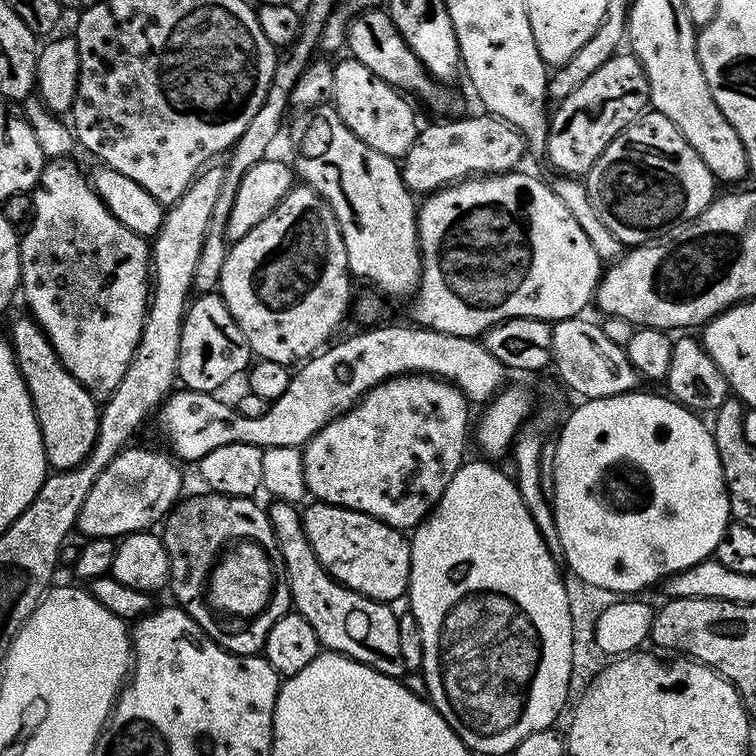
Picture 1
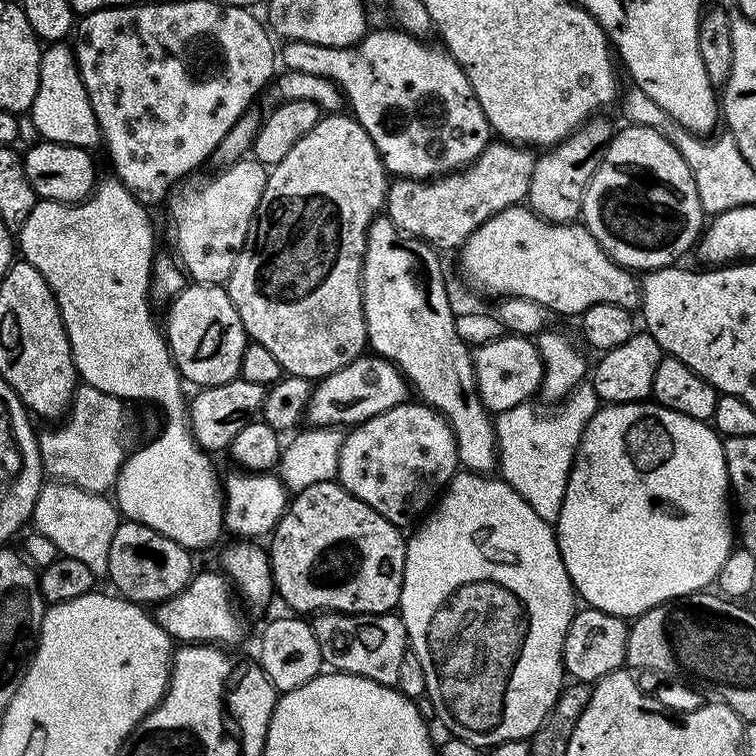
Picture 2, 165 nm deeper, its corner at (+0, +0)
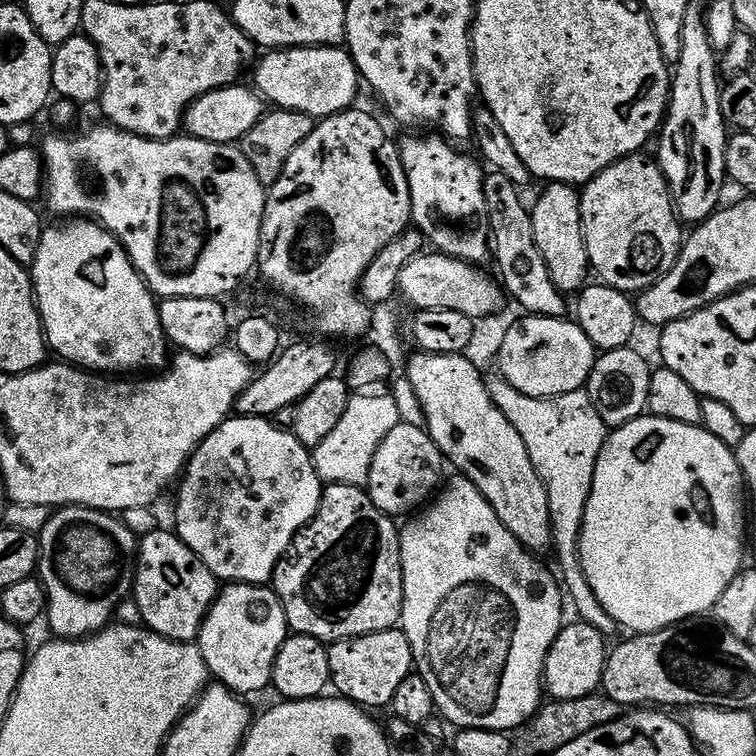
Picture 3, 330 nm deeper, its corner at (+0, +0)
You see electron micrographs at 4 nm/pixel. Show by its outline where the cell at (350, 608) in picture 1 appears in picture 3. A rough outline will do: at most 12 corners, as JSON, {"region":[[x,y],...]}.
{"region":[[399,627],[327,645],[331,687],[391,705],[414,668]]}

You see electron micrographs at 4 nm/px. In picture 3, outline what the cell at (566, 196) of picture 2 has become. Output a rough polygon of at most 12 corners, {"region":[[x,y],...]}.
{"region":[[548,182],[530,204],[534,242],[559,292],[590,276],[580,194]]}

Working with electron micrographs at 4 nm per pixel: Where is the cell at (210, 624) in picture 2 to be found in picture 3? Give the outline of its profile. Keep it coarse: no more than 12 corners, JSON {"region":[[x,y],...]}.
{"region":[[228,582],[195,643],[231,692],[271,685],[290,629],[271,587]]}

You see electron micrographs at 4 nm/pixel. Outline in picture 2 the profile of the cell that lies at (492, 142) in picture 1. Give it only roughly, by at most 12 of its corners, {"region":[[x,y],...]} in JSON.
{"region":[[492,142],[467,168],[396,178],[386,215],[459,250],[527,201],[536,156]]}

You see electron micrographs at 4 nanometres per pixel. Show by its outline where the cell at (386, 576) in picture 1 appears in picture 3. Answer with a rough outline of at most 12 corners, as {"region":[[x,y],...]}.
{"region":[[324,484],[274,566],[292,632],[397,627],[397,521]]}

